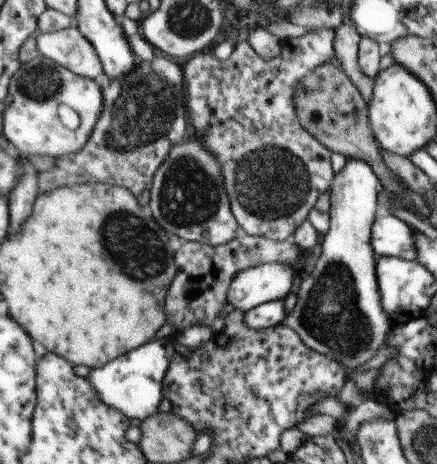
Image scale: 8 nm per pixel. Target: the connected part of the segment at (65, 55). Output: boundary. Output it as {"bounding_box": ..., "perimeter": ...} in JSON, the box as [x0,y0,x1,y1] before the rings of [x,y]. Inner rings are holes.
{"bounding_box":[37,26,103,80],"perimeter":[[[77,26],[55,33],[37,32],[37,41],[42,56],[69,68],[78,76],[90,80],[100,78],[103,72],[96,49],[83,37]]]}

